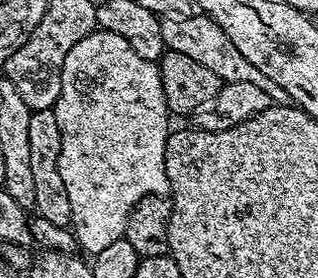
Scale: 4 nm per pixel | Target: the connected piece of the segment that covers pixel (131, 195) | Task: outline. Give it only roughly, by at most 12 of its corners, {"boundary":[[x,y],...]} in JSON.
{"boundary":[[117,32],[73,44],[53,109],[84,255],[163,196],[158,65]]}

